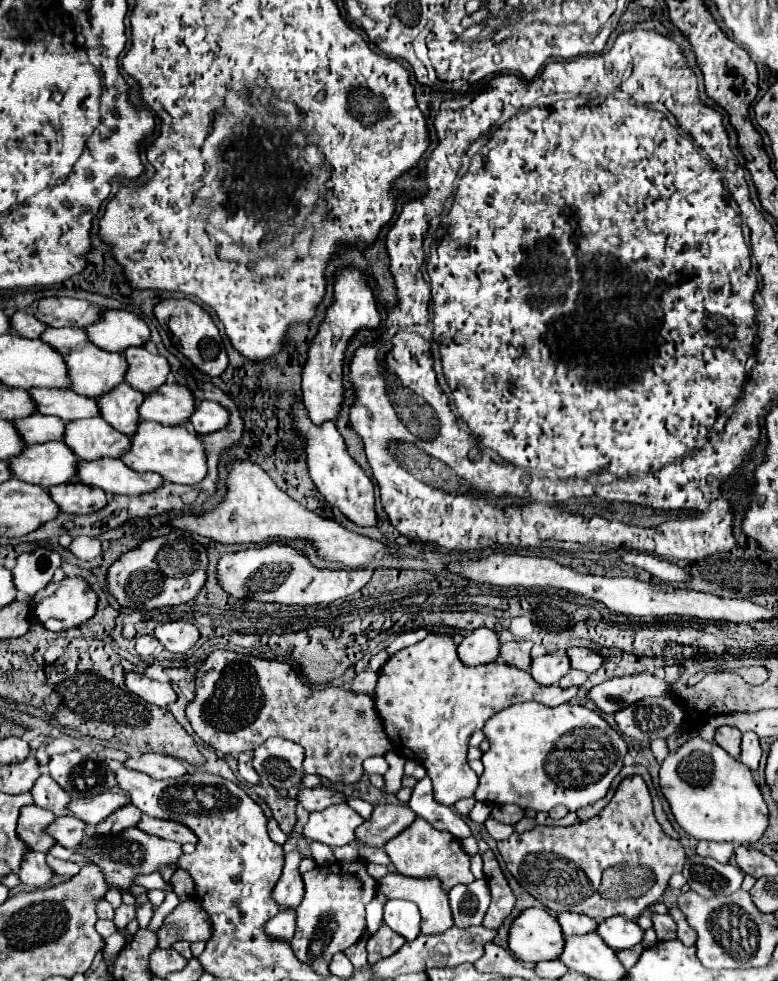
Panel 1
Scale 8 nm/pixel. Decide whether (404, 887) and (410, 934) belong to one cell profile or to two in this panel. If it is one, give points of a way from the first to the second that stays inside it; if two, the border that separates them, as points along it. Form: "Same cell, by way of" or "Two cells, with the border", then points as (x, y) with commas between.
Two cells, with the border (388, 899), (410, 900), (418, 906), (421, 915), (421, 933)

